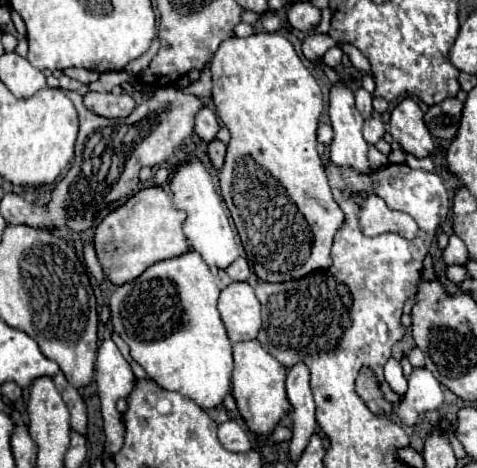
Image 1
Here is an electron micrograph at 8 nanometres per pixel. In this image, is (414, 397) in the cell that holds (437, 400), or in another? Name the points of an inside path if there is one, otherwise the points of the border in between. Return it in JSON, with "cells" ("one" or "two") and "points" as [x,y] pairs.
{"cells":"one","points":[[424,393]]}

